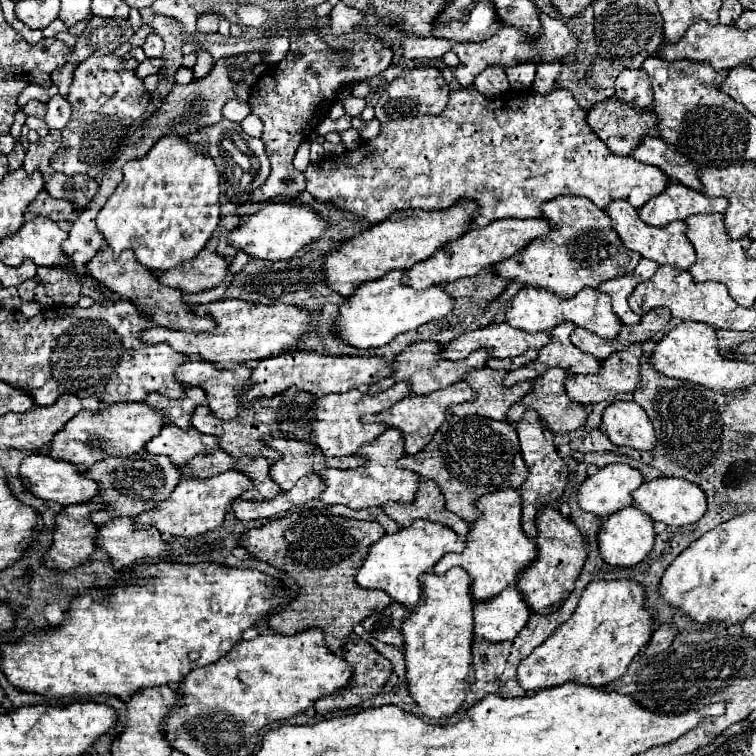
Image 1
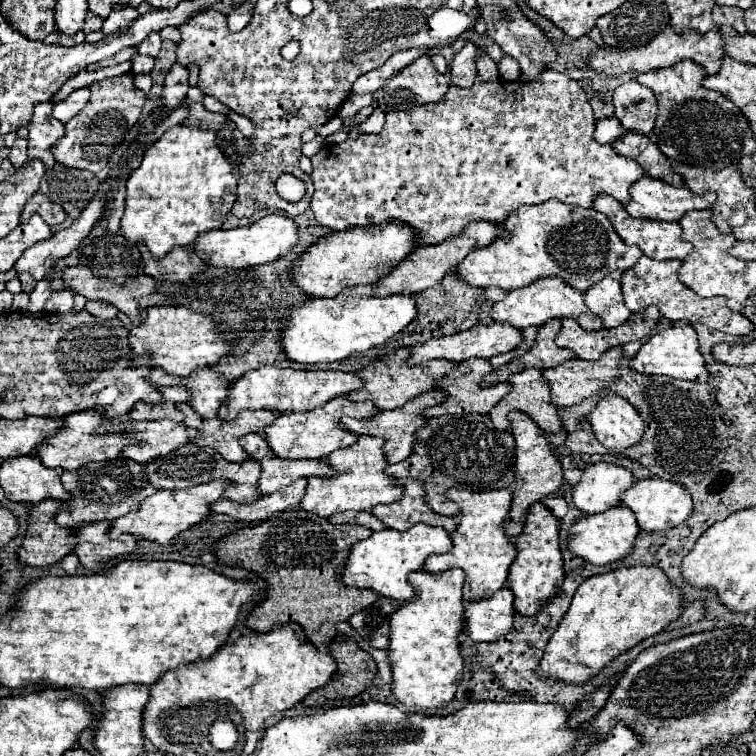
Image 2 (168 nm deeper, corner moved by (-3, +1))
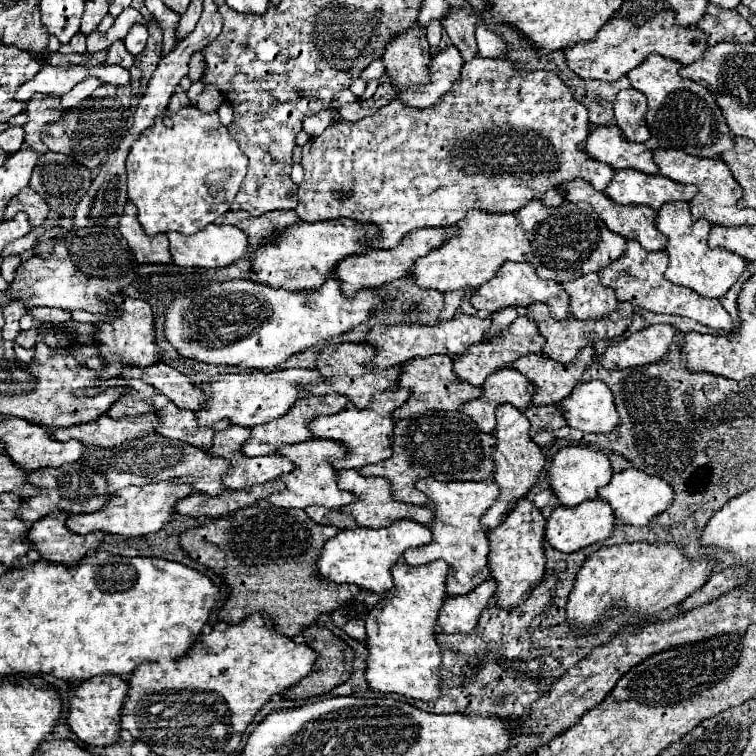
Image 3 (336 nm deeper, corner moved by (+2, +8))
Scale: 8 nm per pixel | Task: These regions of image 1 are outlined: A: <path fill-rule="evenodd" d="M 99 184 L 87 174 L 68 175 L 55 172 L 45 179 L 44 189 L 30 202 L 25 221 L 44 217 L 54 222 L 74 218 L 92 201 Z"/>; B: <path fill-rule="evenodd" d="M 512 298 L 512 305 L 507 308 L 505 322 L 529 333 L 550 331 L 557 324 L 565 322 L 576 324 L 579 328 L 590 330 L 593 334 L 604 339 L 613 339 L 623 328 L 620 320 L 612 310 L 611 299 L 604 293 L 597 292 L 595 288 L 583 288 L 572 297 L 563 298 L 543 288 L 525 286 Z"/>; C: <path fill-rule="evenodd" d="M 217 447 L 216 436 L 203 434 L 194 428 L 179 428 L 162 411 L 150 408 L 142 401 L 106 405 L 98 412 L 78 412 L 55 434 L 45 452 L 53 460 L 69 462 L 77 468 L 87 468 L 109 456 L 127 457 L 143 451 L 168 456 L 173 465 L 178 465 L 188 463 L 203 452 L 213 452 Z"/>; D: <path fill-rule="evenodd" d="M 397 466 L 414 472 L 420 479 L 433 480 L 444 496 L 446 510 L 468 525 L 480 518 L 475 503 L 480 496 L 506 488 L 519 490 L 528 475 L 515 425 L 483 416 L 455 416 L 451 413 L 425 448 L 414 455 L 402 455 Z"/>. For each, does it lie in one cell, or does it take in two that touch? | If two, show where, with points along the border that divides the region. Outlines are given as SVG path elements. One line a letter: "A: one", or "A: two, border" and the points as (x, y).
A: two, border (44, 189), (53, 198), (67, 200), (76, 212)
B: one
C: two, border (167, 420), (161, 425), (157, 434), (145, 444), (145, 450)
D: one

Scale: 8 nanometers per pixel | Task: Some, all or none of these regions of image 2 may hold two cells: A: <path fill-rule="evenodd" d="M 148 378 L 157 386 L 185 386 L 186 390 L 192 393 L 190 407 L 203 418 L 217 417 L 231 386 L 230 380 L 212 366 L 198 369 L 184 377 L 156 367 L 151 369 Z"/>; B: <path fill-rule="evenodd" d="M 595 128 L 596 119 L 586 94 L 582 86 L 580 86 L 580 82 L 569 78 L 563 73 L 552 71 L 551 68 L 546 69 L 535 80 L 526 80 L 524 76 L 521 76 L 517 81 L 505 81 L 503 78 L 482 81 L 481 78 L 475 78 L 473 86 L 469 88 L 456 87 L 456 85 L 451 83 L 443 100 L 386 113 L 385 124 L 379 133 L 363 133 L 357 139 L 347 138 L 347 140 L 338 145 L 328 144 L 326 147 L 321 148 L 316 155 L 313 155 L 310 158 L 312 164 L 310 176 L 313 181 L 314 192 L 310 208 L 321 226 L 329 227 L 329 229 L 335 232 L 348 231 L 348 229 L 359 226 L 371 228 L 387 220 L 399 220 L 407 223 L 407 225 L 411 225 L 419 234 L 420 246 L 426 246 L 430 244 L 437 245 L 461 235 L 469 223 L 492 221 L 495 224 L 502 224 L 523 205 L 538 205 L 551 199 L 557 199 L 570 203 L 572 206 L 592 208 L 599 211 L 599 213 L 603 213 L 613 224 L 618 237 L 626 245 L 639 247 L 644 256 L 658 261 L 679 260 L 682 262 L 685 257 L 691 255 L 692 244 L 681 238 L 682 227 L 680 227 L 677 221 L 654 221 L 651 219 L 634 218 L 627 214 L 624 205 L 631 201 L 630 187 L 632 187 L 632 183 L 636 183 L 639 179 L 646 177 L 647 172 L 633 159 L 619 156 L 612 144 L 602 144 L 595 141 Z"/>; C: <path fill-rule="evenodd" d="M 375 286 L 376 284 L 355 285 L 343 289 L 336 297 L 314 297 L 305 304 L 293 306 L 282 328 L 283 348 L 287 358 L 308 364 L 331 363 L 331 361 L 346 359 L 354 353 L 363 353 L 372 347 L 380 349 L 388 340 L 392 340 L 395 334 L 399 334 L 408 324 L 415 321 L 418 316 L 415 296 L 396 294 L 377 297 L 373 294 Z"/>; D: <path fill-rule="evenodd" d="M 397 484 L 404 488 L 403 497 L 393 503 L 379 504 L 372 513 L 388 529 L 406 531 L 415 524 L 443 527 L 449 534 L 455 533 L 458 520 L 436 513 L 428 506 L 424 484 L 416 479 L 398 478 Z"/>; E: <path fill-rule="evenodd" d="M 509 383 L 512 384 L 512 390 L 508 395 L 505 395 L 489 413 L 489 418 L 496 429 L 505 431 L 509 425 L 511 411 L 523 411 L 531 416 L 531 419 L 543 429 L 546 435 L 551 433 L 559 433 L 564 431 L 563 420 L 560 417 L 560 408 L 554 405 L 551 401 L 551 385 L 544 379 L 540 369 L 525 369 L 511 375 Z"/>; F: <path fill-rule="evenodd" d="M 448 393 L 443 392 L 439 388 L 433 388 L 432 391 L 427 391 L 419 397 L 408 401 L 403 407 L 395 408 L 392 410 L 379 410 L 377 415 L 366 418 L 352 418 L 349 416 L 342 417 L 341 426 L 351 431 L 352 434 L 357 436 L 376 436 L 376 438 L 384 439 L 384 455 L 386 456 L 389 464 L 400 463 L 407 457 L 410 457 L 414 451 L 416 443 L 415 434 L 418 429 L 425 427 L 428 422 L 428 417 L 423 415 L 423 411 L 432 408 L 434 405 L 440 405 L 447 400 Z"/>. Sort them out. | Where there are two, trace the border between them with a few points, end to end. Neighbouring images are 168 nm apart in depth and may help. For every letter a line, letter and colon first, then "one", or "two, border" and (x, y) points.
A: one
B: two, border (623, 206), (610, 194), (601, 193), (592, 202), (592, 208)
C: one
D: one
E: one
F: one

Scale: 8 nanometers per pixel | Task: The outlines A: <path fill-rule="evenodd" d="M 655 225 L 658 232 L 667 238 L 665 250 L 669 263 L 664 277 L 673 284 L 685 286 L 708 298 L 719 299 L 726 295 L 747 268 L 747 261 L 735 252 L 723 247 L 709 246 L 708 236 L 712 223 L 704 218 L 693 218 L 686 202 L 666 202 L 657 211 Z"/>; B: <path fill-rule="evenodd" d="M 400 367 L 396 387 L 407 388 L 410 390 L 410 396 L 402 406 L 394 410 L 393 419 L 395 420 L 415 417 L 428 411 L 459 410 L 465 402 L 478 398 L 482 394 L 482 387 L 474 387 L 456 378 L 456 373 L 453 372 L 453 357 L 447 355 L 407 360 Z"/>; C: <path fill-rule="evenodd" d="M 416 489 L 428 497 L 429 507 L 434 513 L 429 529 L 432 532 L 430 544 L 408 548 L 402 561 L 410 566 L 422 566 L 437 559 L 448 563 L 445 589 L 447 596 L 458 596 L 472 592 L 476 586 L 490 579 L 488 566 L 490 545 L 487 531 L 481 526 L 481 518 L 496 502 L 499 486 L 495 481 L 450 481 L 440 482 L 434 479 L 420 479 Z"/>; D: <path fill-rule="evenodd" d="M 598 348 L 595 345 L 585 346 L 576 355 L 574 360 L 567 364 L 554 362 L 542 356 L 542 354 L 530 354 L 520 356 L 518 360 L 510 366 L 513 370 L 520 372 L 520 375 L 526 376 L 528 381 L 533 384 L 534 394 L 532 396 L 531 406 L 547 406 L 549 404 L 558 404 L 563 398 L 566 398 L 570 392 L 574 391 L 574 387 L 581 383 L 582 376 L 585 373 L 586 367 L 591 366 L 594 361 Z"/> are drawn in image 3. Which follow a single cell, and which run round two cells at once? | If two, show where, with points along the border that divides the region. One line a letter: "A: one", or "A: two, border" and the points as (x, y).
A: one
B: one
C: one
D: one

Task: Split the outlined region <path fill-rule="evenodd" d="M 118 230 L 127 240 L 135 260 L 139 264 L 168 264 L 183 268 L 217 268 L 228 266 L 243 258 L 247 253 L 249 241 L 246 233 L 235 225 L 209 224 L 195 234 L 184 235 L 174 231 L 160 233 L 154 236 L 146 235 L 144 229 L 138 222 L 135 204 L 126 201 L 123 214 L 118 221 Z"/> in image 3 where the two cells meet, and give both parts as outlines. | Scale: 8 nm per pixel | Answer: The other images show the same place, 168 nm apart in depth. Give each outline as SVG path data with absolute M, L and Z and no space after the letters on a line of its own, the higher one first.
M126 201L117 228L127 240L135 260L139 264L171 263L168 237L165 236L165 233L154 236L146 235L138 222L135 204Z
M209 224L195 234L184 235L174 231L168 231L165 236L169 240L171 263L183 268L217 268L228 266L243 258L247 253L249 241L246 233L235 225Z

